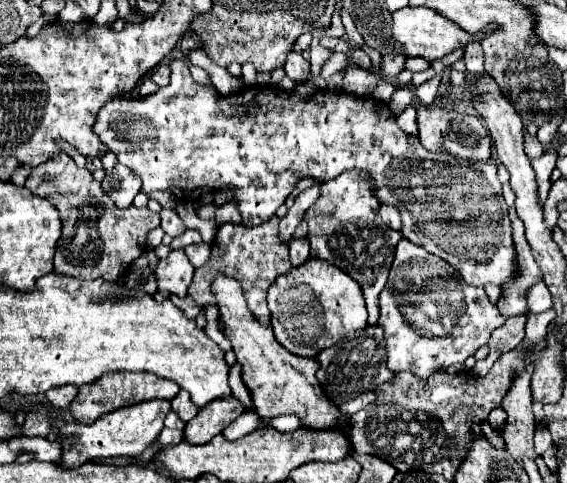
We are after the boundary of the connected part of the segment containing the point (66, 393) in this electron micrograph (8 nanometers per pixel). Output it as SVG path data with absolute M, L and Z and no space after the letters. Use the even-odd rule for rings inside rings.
M65 385L65 387L57 387L57 389L49 389L47 399L53 407L67 409L69 403L75 399L75 395L77 395L77 387L75 385Z

